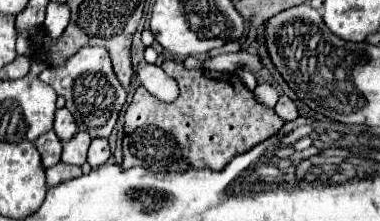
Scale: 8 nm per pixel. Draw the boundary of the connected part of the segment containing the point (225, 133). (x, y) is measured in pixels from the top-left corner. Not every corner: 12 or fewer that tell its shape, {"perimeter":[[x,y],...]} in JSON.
{"perimeter":[[161,67],[180,96],[136,88],[124,168],[220,172],[284,120],[236,74]]}

